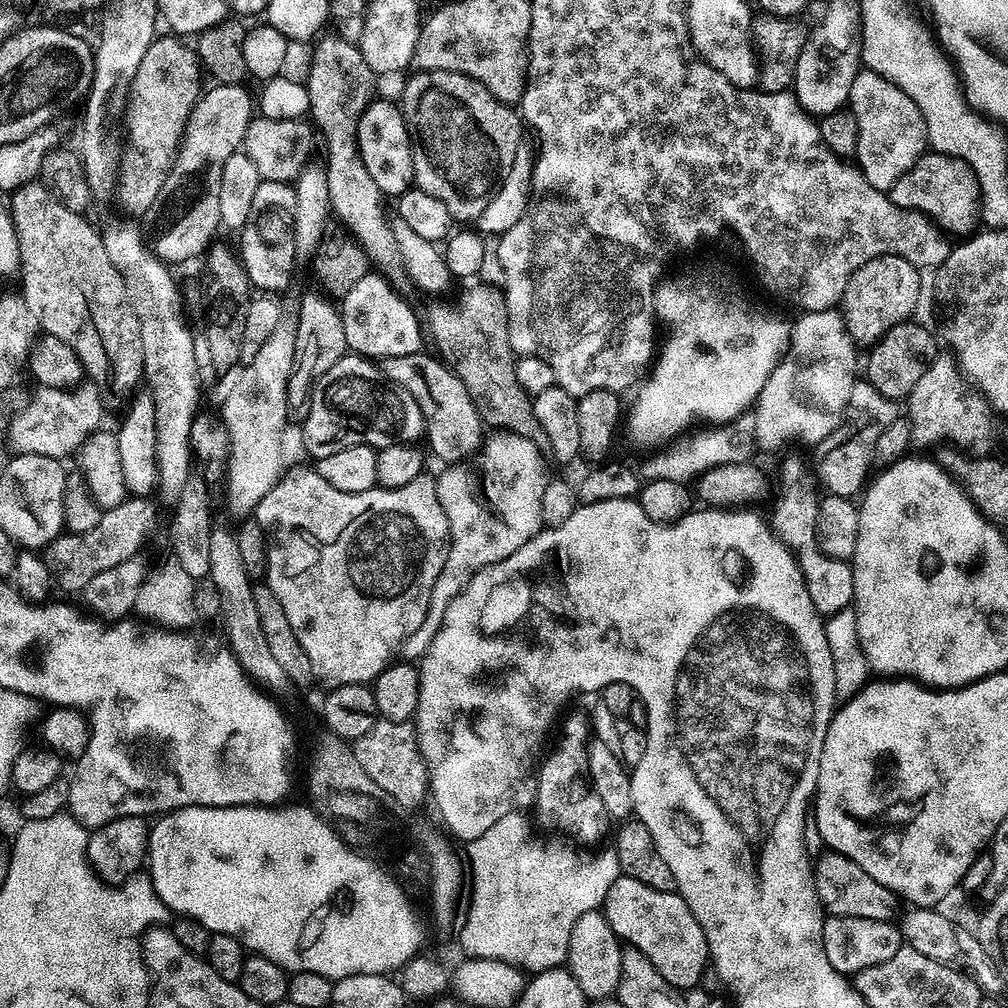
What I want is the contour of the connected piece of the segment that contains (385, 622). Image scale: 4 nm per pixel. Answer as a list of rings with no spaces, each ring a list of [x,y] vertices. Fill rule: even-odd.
[[[289,467],[280,481],[258,502],[254,519],[264,528],[264,535],[268,538],[268,571],[266,573],[266,583],[269,590],[278,598],[278,603],[282,605],[282,611],[290,621],[290,630],[298,638],[302,650],[306,650],[306,658],[310,658],[312,667],[311,675],[317,676],[320,680],[325,680],[325,685],[337,688],[347,684],[371,685],[376,679],[376,675],[387,668],[392,656],[396,652],[396,647],[403,642],[407,636],[412,636],[424,624],[424,619],[428,616],[428,607],[432,604],[432,592],[437,591],[436,583],[438,574],[442,574],[442,566],[446,566],[448,557],[448,523],[446,522],[446,510],[442,510],[442,502],[438,502],[436,493],[436,476],[422,474],[414,478],[414,482],[406,482],[406,486],[401,488],[374,487],[358,494],[346,494],[342,490],[334,490],[322,474],[318,474],[315,467],[292,468]]]

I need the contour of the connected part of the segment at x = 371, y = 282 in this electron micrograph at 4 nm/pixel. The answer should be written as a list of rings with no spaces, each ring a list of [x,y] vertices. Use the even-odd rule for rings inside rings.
[[[379,274],[364,276],[350,289],[350,294],[346,294],[342,298],[342,303],[339,305],[342,330],[346,330],[346,342],[349,349],[355,355],[379,358],[381,361],[386,358],[402,358],[406,354],[421,351],[423,344],[420,343],[423,342],[424,336],[420,333],[420,320],[408,303],[409,301],[401,296],[383,276]]]

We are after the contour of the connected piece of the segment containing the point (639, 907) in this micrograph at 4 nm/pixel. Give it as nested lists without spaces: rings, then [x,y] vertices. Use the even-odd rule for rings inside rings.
[[[637,883],[631,887],[633,896],[629,904],[607,909],[608,923],[612,925],[613,932],[625,945],[646,954],[654,970],[662,974],[673,989],[694,987],[703,978],[704,968],[706,972],[710,964],[708,943],[694,914],[690,914],[690,908],[675,890],[663,892]]]

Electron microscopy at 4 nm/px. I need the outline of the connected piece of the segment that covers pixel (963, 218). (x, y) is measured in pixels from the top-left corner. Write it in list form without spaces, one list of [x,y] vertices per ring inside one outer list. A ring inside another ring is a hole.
[[[934,151],[921,156],[915,166],[906,170],[906,174],[894,182],[890,195],[898,206],[924,213],[945,233],[957,232],[960,238],[967,237],[977,227],[982,207],[978,178],[972,167],[964,160]]]

